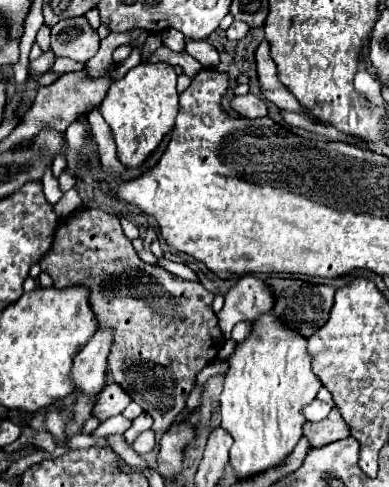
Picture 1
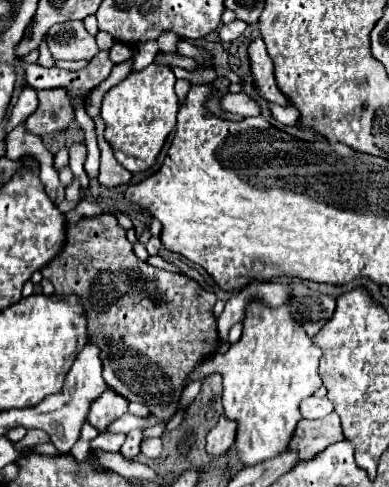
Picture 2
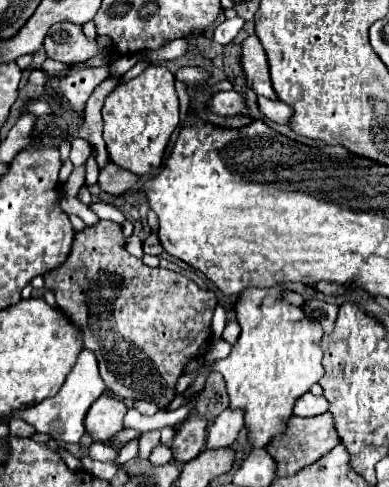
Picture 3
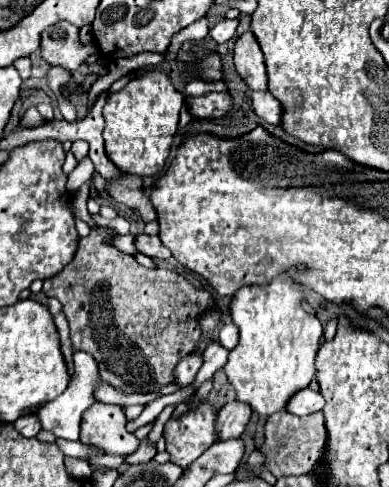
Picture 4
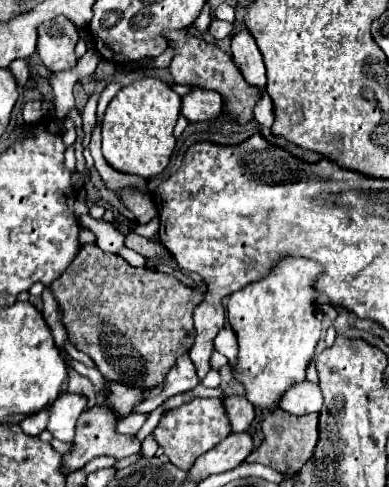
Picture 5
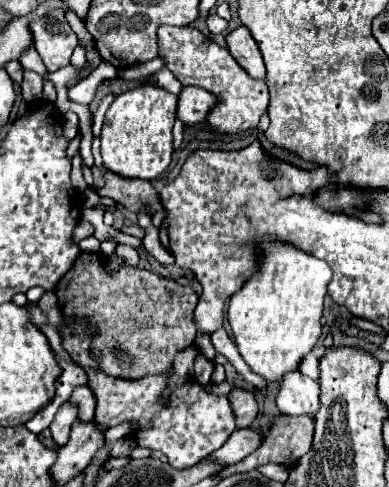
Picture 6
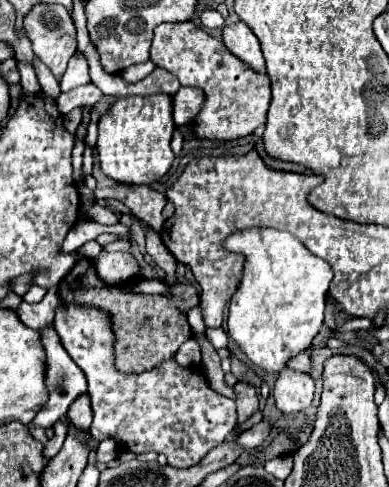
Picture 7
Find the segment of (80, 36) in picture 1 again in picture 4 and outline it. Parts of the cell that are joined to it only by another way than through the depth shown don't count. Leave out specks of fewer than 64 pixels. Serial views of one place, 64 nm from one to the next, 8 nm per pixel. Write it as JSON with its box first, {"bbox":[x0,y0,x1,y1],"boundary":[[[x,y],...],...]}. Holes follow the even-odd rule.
{"bbox":[40,20,96,72],"boundary":[[[62,20],[44,30],[40,50],[48,64],[58,64],[74,72],[88,56],[96,54],[96,44],[90,42],[90,46],[84,46],[80,42],[78,28]]]}

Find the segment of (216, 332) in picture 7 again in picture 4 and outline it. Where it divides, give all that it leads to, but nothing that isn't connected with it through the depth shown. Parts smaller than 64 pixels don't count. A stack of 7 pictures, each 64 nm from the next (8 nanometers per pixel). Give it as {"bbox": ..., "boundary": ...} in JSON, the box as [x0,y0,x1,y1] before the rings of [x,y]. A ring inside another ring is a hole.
{"bbox":[218,322,238,348],"boundary":[[[230,322],[230,324],[226,324],[224,328],[222,328],[222,332],[220,332],[220,338],[218,338],[218,342],[224,346],[224,348],[234,348],[236,344],[238,344],[238,328],[234,328],[234,324]]]}

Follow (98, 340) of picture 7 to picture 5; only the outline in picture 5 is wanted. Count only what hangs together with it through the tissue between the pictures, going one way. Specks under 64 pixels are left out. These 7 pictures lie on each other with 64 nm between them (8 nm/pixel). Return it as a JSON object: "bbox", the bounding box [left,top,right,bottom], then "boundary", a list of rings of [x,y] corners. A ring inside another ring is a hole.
{"bbox":[106,382,230,470],"boundary":[[[112,382],[112,384],[110,384],[110,396],[108,396],[106,406],[110,406],[120,418],[124,418],[124,416],[128,416],[128,414],[132,412],[132,408],[140,402],[142,392],[144,392],[144,390],[136,390],[136,388],[128,388],[128,386],[124,386],[124,384]],[[194,398],[192,402],[170,410],[154,430],[154,436],[158,444],[164,448],[164,454],[170,458],[174,466],[182,470],[188,470],[198,456],[208,452],[208,448],[214,448],[214,444],[224,440],[226,434],[230,434],[230,424],[220,398],[210,398],[210,400]]]}

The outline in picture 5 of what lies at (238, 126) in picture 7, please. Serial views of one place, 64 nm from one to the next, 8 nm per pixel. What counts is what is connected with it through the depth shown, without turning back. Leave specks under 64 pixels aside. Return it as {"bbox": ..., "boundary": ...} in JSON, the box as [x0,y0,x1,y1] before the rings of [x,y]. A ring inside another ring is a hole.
{"bbox":[164,30,260,122],"boundary":[[[172,30],[164,32],[168,36],[168,42],[176,46],[176,56],[170,64],[170,72],[174,76],[174,82],[178,84],[190,84],[190,86],[200,86],[206,90],[216,90],[224,96],[224,110],[236,116],[240,122],[248,122],[254,118],[252,108],[256,100],[260,98],[260,90],[252,88],[246,84],[246,80],[240,76],[240,70],[232,62],[232,58],[218,50],[214,44],[206,44],[202,38],[190,34],[188,30]]]}

